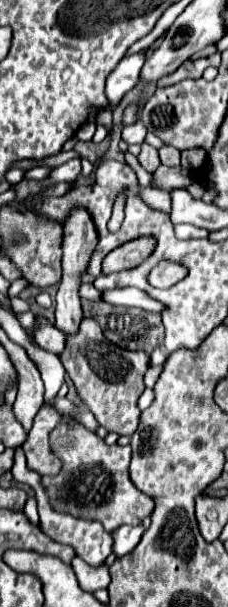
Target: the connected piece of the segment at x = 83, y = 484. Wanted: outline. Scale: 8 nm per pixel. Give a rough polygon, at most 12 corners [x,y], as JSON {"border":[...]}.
{"border":[[59,425],[59,475],[41,477],[53,509],[141,525],[153,499],[129,479],[129,445]]}

